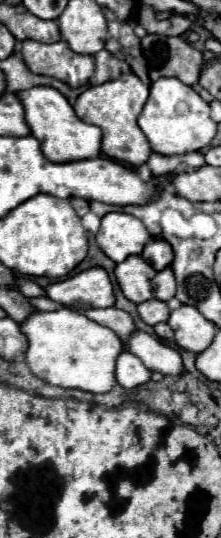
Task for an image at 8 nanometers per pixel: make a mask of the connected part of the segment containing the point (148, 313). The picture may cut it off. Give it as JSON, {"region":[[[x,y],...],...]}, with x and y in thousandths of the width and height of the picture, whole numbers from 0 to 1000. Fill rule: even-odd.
{"region":[[[683,554],[683,558],[665,558],[665,561],[638,561],[638,565],[620,569],[620,580],[629,580],[638,595],[647,595],[656,602],[674,602],[674,606],[701,606],[701,602],[719,602],[719,599],[756,599],[756,591],[765,591],[765,572],[756,572],[756,565],[729,561],[729,558],[710,558],[710,554]]]}

